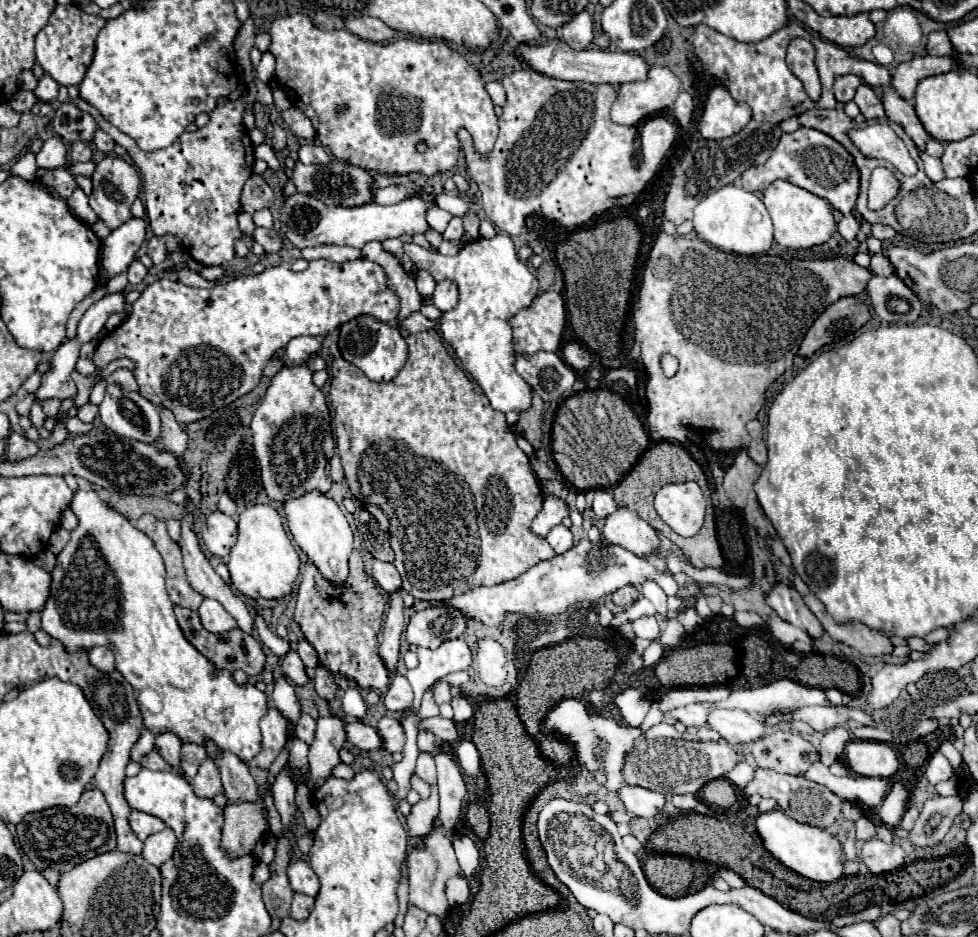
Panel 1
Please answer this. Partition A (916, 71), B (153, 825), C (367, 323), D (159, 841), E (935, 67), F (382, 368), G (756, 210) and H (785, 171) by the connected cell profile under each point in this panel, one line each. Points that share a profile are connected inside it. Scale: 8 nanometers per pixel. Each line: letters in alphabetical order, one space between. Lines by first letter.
A E
B
C F
D
G
H

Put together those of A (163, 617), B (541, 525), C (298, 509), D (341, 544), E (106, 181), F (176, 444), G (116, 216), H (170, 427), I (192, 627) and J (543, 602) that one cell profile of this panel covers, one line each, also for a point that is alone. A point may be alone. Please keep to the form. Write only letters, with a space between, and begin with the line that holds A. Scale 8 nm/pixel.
A
B
C D
E G
F H
I
J

